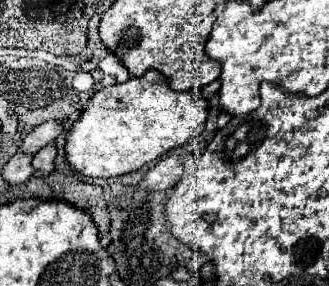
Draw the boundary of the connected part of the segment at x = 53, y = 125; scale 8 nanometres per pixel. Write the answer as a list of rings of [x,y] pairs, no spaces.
[[[48,120],[42,126],[34,128],[22,142],[22,152],[24,154],[36,154],[40,148],[52,144],[56,136],[62,132],[62,124],[56,120]]]

